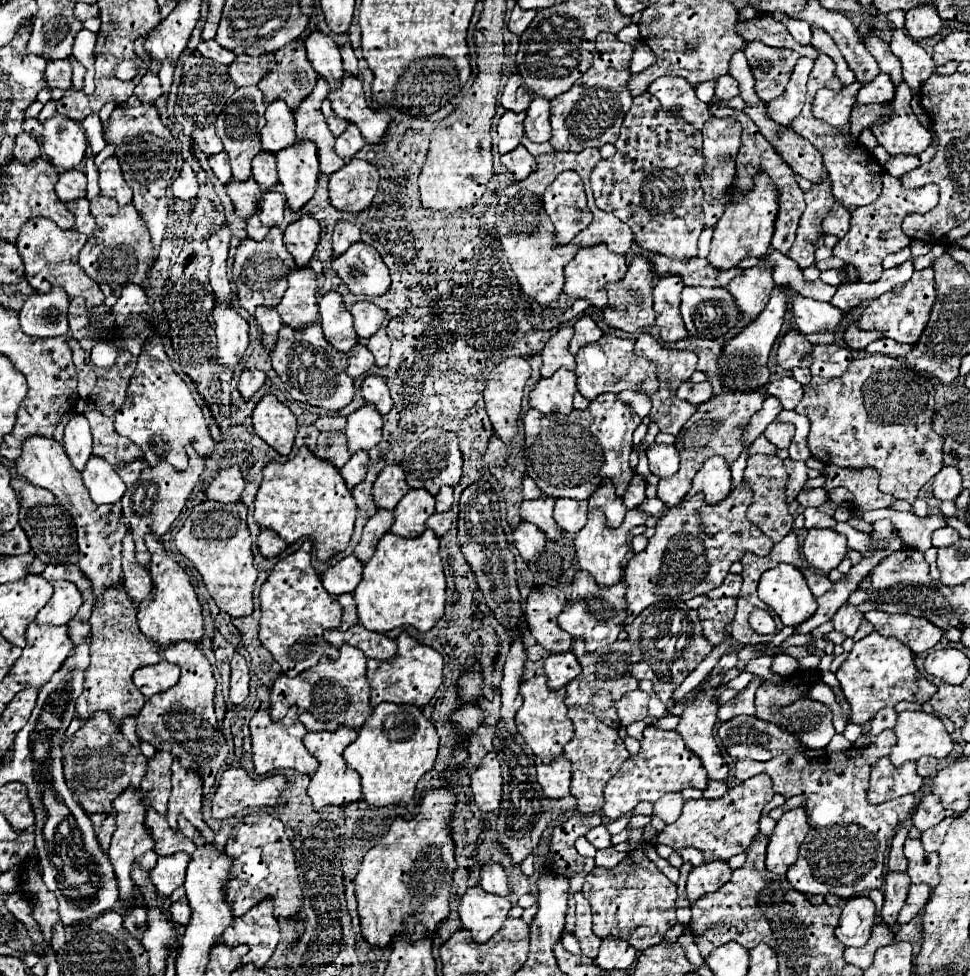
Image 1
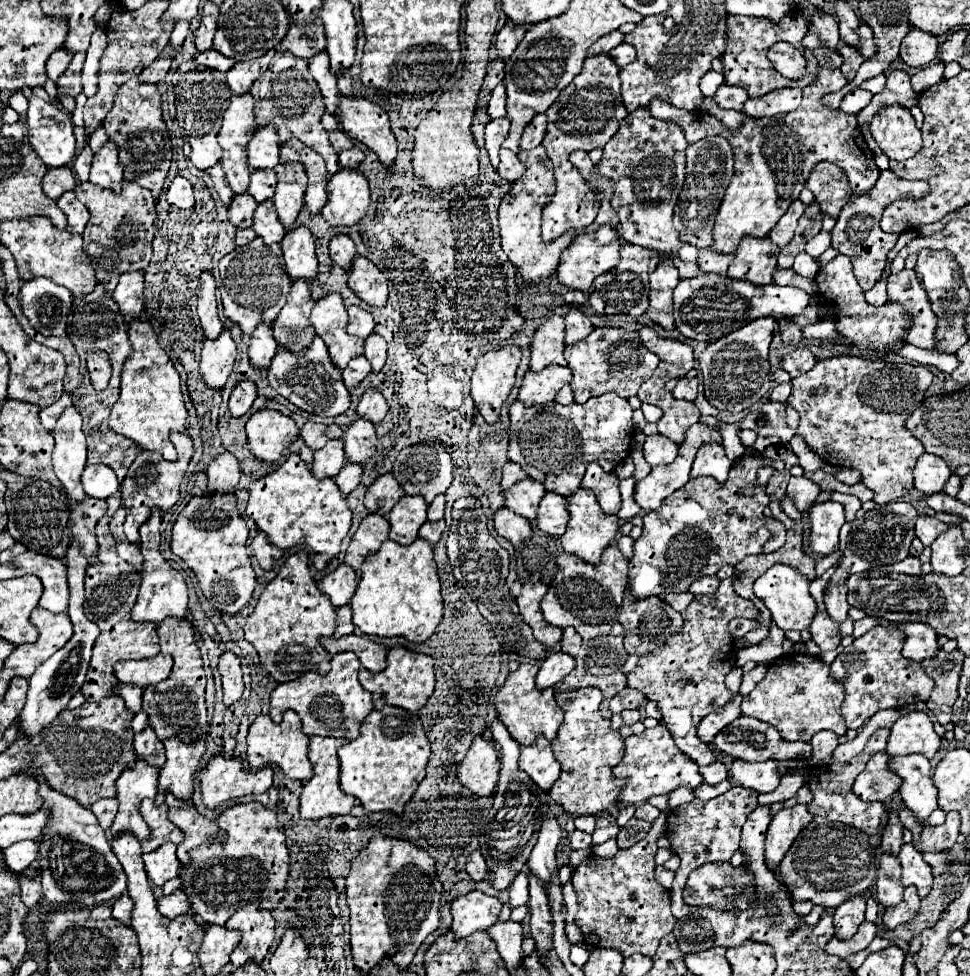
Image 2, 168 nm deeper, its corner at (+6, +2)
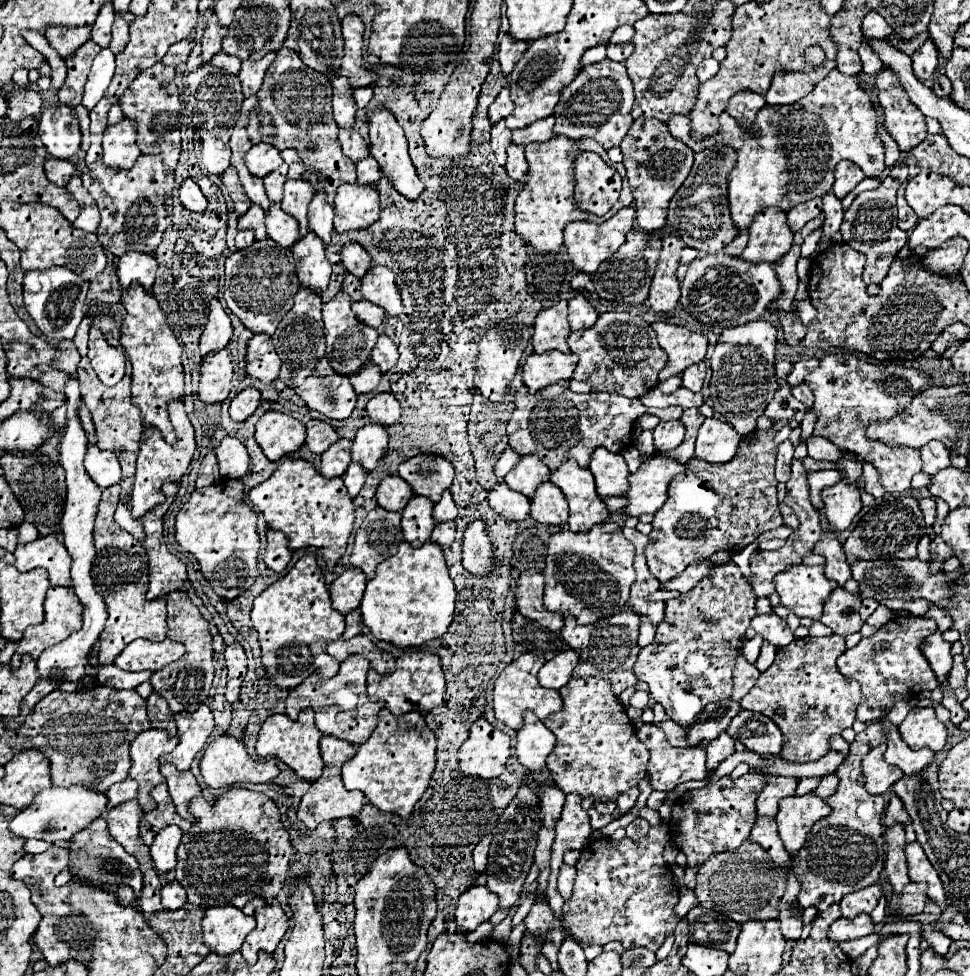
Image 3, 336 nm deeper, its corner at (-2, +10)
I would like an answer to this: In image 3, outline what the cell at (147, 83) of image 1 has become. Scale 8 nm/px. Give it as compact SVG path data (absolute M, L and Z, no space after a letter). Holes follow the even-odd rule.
M183 40L183 42L173 44L173 46L169 48L169 52L163 56L161 62L163 62L165 66L177 66L177 64L183 64L183 62L187 60L187 56L189 56L193 44L195 44L193 40Z

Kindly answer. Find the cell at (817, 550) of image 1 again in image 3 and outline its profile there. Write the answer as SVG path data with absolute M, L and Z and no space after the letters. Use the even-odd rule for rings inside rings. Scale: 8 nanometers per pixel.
M845 480L825 488L821 492L821 498L825 502L827 522L829 522L831 530L835 530L835 532L847 530L863 506L861 498L859 498L859 486L849 484Z

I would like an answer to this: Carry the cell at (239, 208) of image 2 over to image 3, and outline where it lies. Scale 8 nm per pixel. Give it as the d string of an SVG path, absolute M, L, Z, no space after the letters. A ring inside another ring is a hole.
M253 204L243 216L239 216L239 230L255 230L255 240L267 238L263 208Z

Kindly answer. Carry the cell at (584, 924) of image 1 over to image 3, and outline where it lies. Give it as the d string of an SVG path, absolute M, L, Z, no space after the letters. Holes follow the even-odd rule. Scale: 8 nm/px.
M563 864L559 870L559 894L569 900L573 896L573 884L575 884L575 868Z

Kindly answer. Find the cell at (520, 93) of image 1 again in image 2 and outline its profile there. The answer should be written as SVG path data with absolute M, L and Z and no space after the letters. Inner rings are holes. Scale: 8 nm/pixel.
M499 84L491 92L491 100L487 104L487 114L489 114L491 120L505 116L505 84Z

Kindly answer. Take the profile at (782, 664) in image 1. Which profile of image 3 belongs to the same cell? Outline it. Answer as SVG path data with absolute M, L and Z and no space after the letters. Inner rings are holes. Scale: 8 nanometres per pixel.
M743 635L741 642L739 642L739 656L737 656L737 664L735 664L735 670L733 670L733 682L735 682L735 690L733 690L733 700L741 700L757 682L759 678L759 670L755 668L755 664L747 662L743 658L742 648L746 642L746 636Z

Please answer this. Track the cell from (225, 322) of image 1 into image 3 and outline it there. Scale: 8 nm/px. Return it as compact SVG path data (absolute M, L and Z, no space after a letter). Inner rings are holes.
M229 346L209 352L201 364L201 380L199 380L199 398L207 404L223 402L231 392L233 364Z

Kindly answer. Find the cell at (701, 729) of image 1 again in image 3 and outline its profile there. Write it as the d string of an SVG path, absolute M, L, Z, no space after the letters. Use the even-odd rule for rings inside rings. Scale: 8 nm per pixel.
M735 562L715 566L713 574L705 576L687 594L681 594L679 598L665 602L665 606L667 606L665 620L657 626L655 640L649 646L641 648L639 658L633 666L633 672L639 680L645 680L649 684L651 698L655 702L659 702L665 708L667 716L673 722L677 722L679 726L691 728L709 702L731 698L731 694L733 694L733 668L735 668L735 660L739 654L737 644L741 642L745 630L749 628L751 618L757 614L755 602L757 602L757 598L751 592L749 582L745 580L745 576L741 574L741 570Z

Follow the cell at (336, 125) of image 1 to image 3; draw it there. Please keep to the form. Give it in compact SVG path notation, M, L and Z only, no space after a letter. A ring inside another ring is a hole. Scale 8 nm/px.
M339 128L339 142L341 142L345 156L351 158L353 162L357 162L369 154L369 148L363 142L361 134L355 132L353 128Z

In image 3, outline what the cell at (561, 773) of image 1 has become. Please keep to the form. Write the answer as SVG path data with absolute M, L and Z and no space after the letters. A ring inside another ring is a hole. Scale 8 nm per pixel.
M531 712L525 714L525 724L517 732L517 758L519 762L531 770L531 772L541 772L545 770L545 762L555 748L555 734Z

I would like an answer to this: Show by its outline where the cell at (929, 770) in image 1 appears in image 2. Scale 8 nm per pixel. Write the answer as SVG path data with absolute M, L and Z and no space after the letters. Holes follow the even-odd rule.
M922 754L891 756L889 770L903 780L899 794L907 808L925 822L937 808L937 788L931 778L931 762Z

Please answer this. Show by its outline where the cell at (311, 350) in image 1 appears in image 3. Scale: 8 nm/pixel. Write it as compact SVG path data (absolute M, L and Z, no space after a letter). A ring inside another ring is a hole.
M319 358L313 372L303 382L295 384L293 390L311 410L333 420L349 418L357 402L357 392L349 376L335 372L327 358Z

